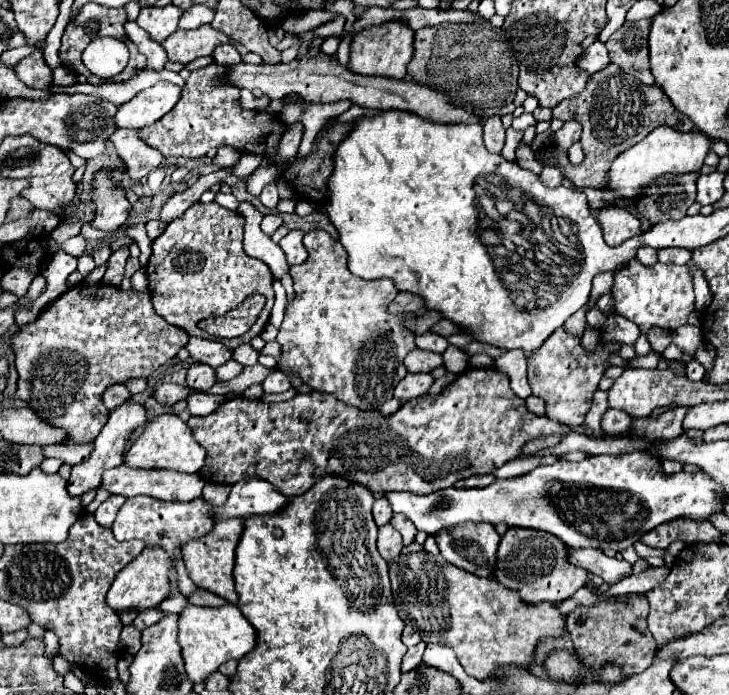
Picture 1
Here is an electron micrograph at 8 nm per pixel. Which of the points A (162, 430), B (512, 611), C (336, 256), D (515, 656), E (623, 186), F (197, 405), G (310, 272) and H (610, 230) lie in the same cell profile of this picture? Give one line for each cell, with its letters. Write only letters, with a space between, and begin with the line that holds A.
A
B D
C G
E
F
H

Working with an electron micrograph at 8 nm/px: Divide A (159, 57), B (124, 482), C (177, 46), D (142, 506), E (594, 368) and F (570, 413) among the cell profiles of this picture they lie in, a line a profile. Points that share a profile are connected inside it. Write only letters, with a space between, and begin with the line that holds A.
A
B
C
D
E F

